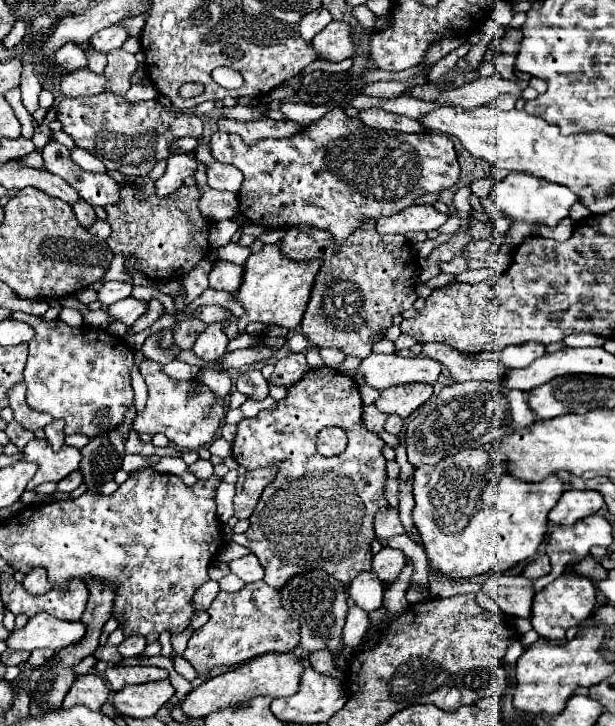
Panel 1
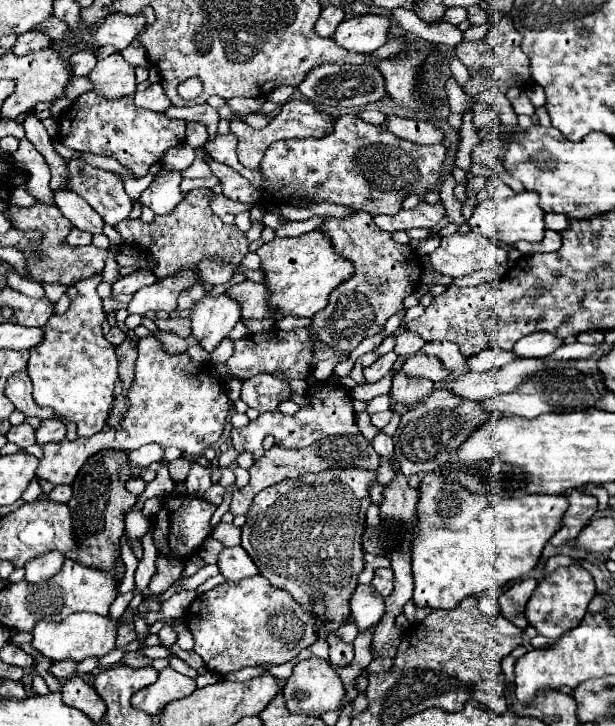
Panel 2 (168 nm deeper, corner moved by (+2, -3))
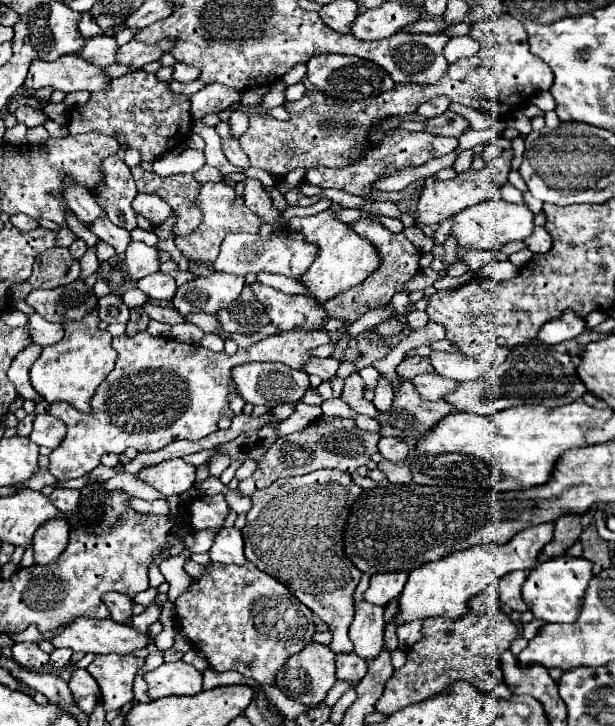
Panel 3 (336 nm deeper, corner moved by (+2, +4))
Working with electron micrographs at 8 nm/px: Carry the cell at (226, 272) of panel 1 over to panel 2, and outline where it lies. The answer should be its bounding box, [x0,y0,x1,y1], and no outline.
[225,280,271,318]

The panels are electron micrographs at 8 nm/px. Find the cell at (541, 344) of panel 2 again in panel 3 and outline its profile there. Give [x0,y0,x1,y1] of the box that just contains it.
[539,309,587,345]

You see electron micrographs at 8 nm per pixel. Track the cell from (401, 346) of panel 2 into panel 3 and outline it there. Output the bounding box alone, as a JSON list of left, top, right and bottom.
[407,311,429,329]

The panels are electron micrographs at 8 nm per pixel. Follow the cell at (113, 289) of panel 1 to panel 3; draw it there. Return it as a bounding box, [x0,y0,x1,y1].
[125,241,159,281]

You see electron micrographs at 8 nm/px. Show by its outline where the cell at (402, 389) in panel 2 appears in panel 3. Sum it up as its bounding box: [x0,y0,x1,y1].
[397,357,433,379]

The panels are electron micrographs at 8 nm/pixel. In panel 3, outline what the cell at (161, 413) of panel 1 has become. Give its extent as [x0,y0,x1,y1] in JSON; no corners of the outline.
[49,331,337,481]

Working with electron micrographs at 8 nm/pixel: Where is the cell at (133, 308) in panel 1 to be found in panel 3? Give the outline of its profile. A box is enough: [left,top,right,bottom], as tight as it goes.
[137,273,177,301]

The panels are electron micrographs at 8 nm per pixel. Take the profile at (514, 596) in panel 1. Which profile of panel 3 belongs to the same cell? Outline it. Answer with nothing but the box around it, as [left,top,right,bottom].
[499,571,529,611]

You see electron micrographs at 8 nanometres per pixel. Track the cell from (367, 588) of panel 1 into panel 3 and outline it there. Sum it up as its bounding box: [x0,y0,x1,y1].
[349,601,383,661]

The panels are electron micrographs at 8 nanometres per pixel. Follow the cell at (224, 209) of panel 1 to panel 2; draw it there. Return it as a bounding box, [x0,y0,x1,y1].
[165,102,219,140]

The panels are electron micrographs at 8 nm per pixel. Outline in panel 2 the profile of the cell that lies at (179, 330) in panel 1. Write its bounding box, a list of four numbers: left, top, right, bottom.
[155,318,191,338]

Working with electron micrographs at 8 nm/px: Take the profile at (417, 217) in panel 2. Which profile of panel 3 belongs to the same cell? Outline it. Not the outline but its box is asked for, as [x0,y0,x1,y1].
[417,149,513,225]

